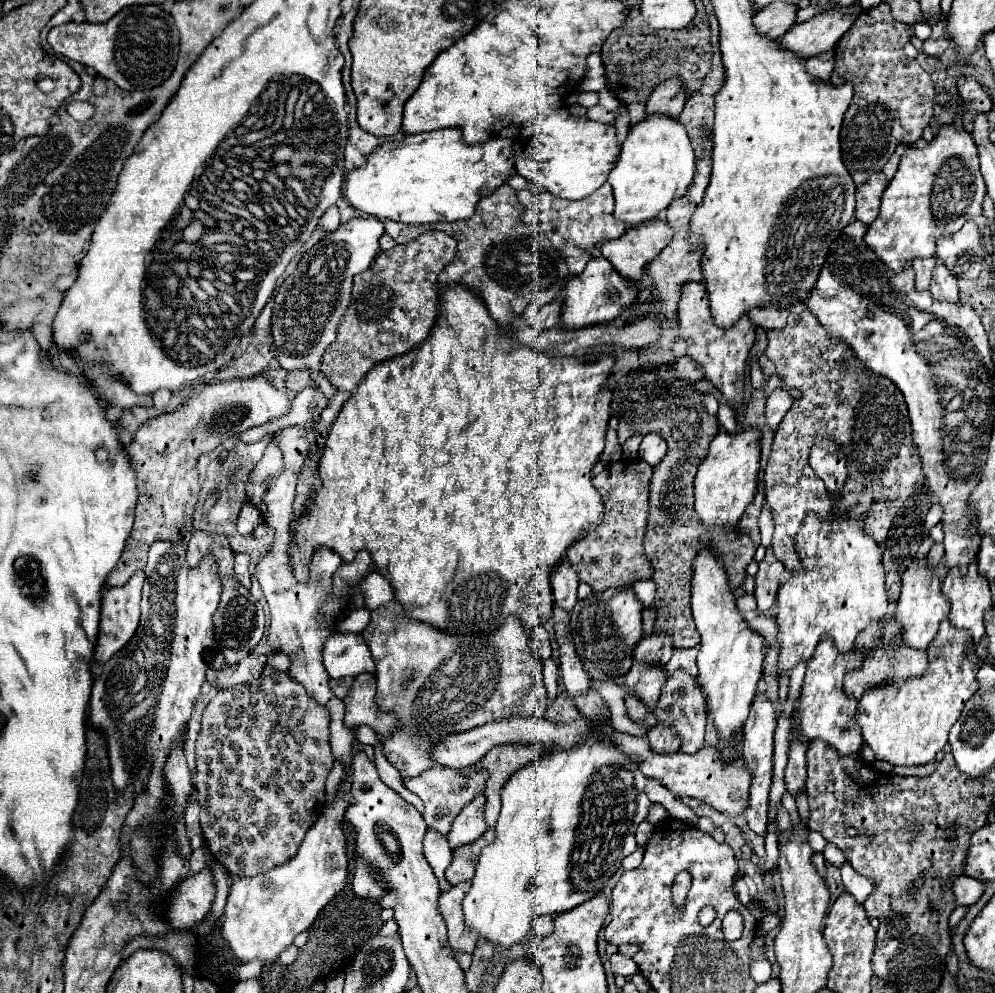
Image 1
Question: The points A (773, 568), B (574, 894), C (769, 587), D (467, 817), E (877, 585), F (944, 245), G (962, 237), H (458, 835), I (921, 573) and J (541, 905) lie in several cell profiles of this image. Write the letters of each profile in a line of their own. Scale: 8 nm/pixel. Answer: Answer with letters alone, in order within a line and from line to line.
A C
B J
D H
E
F G
I

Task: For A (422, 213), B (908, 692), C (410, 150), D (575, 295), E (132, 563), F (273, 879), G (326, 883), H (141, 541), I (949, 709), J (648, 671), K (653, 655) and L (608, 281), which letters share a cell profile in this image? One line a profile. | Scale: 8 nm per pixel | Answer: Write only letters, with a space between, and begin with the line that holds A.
A C
B I
D L
E H
F G
J
K

